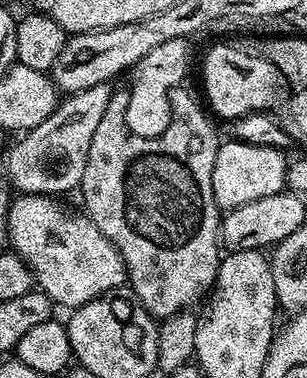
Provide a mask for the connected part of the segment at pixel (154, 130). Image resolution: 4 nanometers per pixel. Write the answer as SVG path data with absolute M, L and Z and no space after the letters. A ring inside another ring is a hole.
M174 37L174 41L165 41L150 49L150 53L131 68L132 92L126 95L128 107L124 111L124 124L138 137L156 139L172 124L172 91L181 86L188 75L188 66L192 63L190 44L188 39Z

